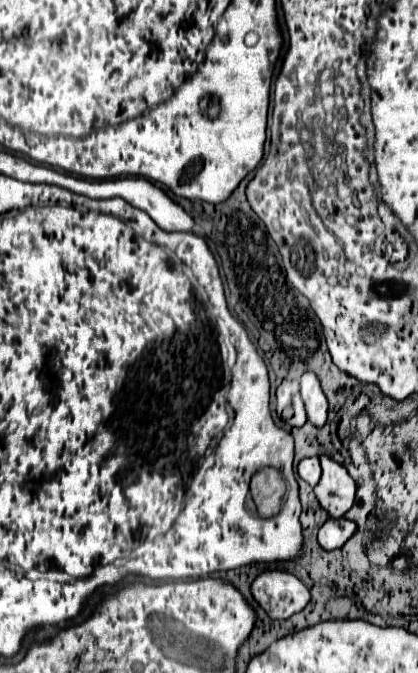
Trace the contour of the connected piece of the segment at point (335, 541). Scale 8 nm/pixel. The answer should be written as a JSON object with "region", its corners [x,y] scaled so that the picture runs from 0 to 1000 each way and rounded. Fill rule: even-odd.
{"region":[[[785,771],[780,780],[770,780],[766,789],[761,789],[761,807],[780,819],[813,816],[847,792],[852,792],[852,777],[847,774],[833,774],[833,771],[794,774],[794,771]]]}

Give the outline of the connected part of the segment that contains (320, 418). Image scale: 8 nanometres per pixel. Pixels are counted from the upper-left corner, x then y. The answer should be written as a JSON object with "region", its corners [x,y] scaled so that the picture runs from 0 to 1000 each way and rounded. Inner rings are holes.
{"region":[[[727,554],[718,563],[718,587],[732,605],[732,620],[737,629],[751,634],[775,634],[780,629],[780,614],[785,614],[785,596],[780,587],[770,584],[766,566],[756,563],[751,554]]]}

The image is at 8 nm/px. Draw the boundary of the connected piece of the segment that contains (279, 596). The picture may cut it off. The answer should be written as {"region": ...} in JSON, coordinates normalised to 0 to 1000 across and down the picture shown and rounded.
{"region":[[[636,848],[603,866],[603,884],[651,920],[689,920],[742,893],[737,872],[684,848]]]}

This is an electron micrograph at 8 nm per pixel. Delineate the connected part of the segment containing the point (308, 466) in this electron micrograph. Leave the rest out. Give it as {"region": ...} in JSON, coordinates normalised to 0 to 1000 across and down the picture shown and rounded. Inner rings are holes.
{"region":[[[732,679],[713,688],[713,706],[737,718],[737,721],[756,721],[766,712],[766,682],[761,679]]]}

